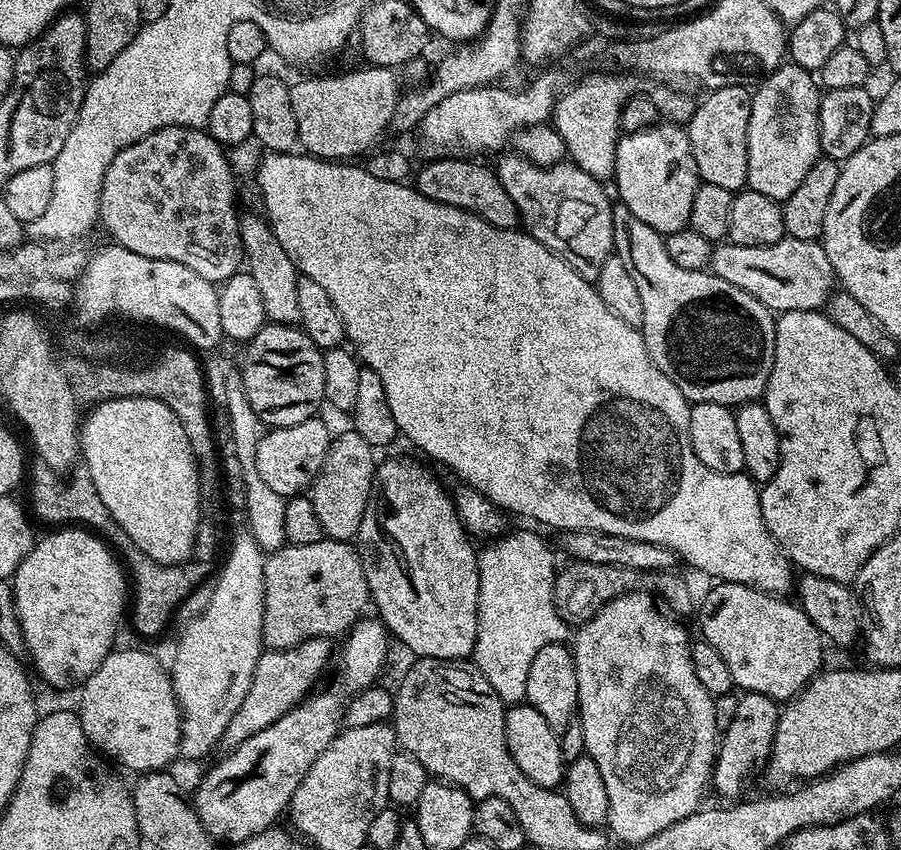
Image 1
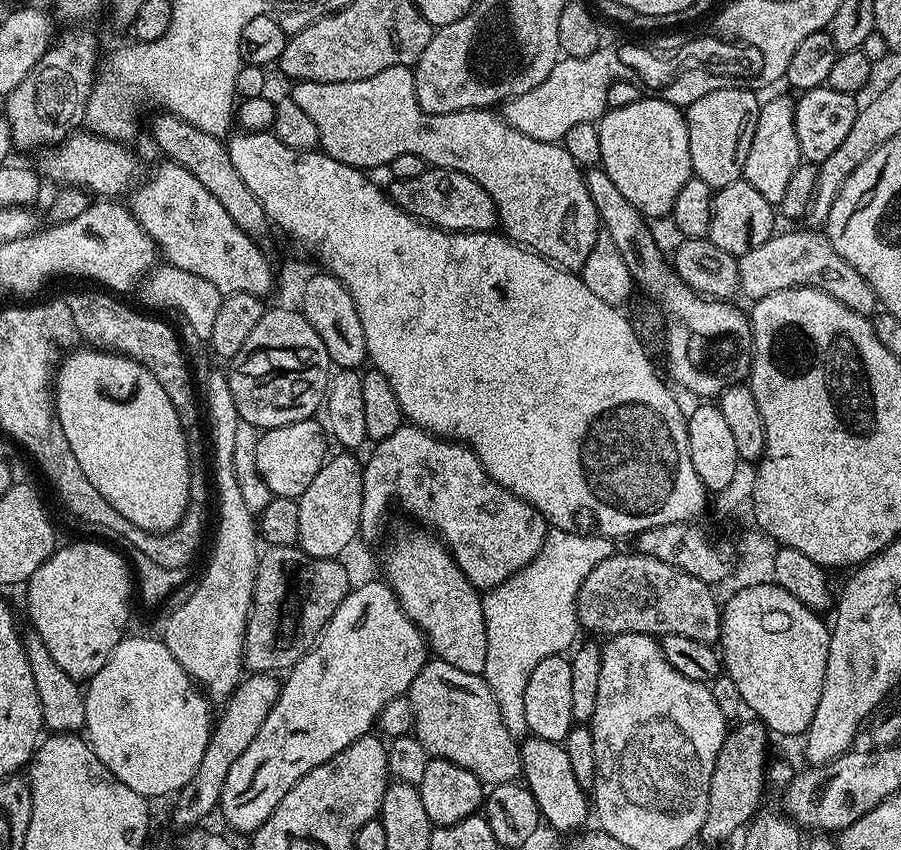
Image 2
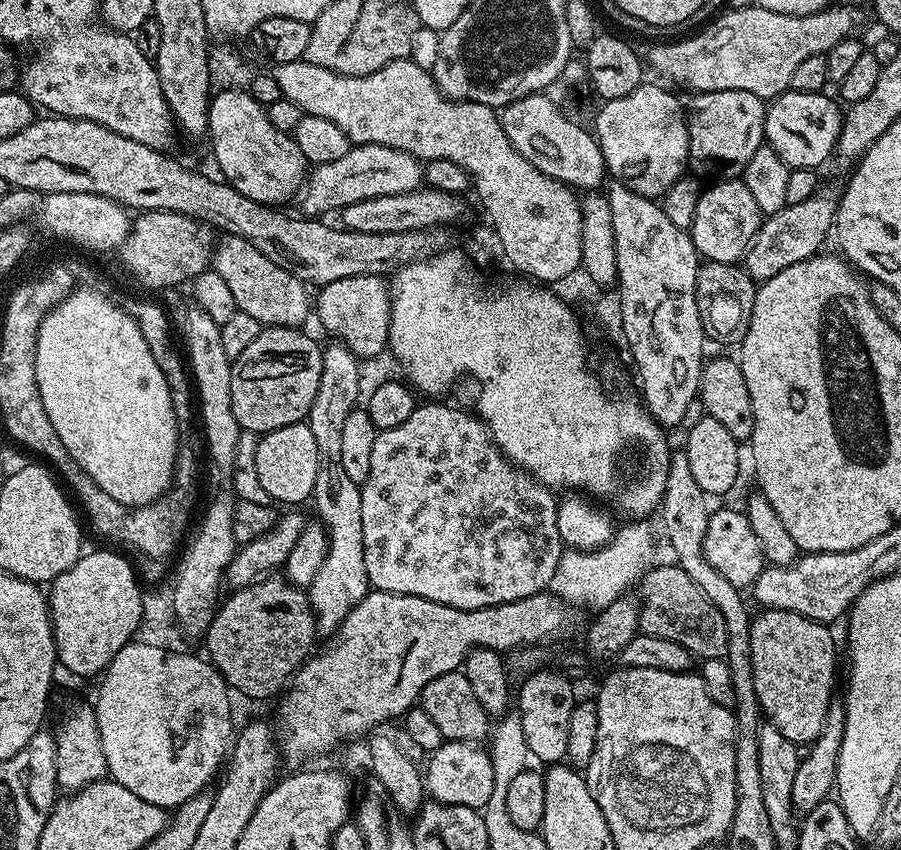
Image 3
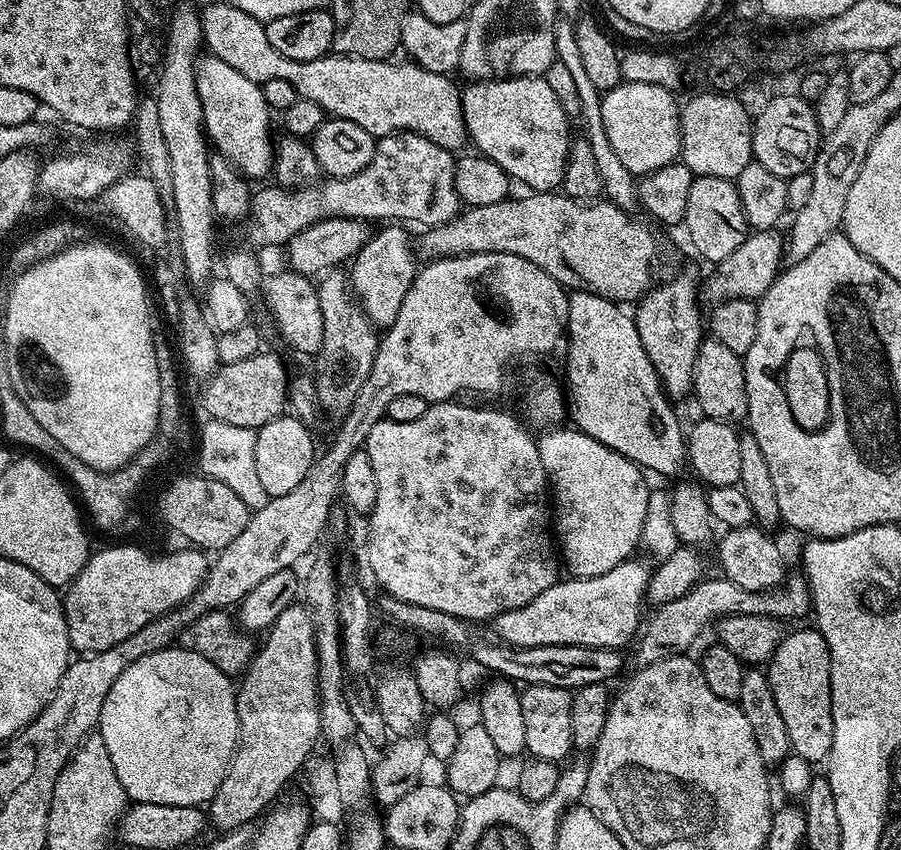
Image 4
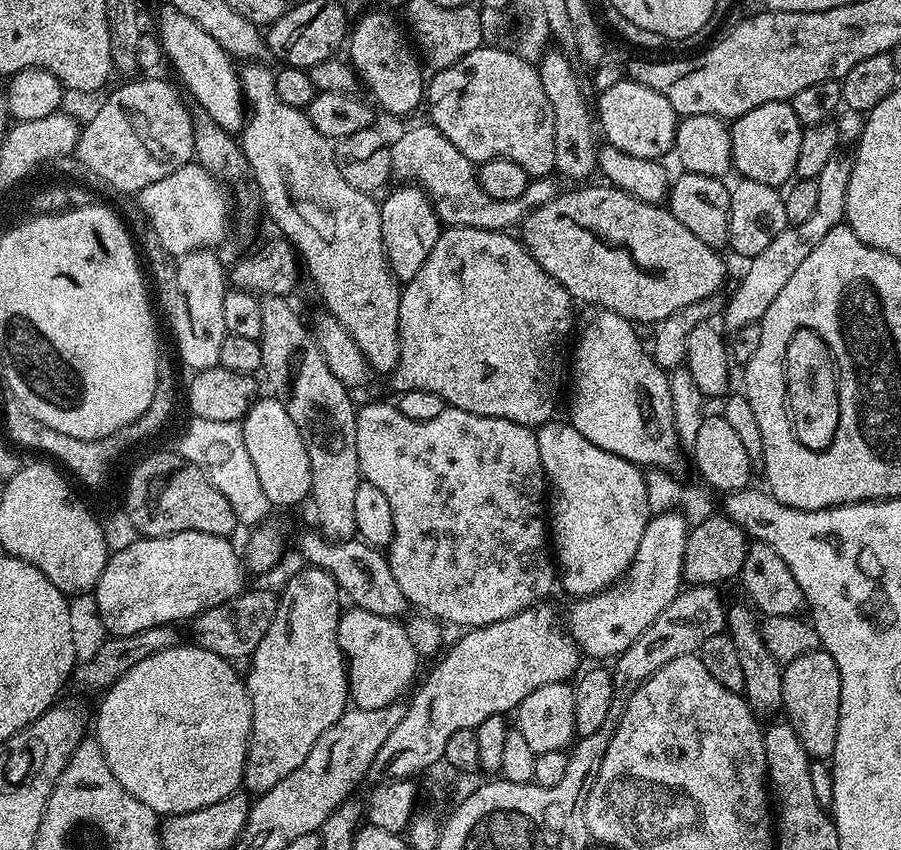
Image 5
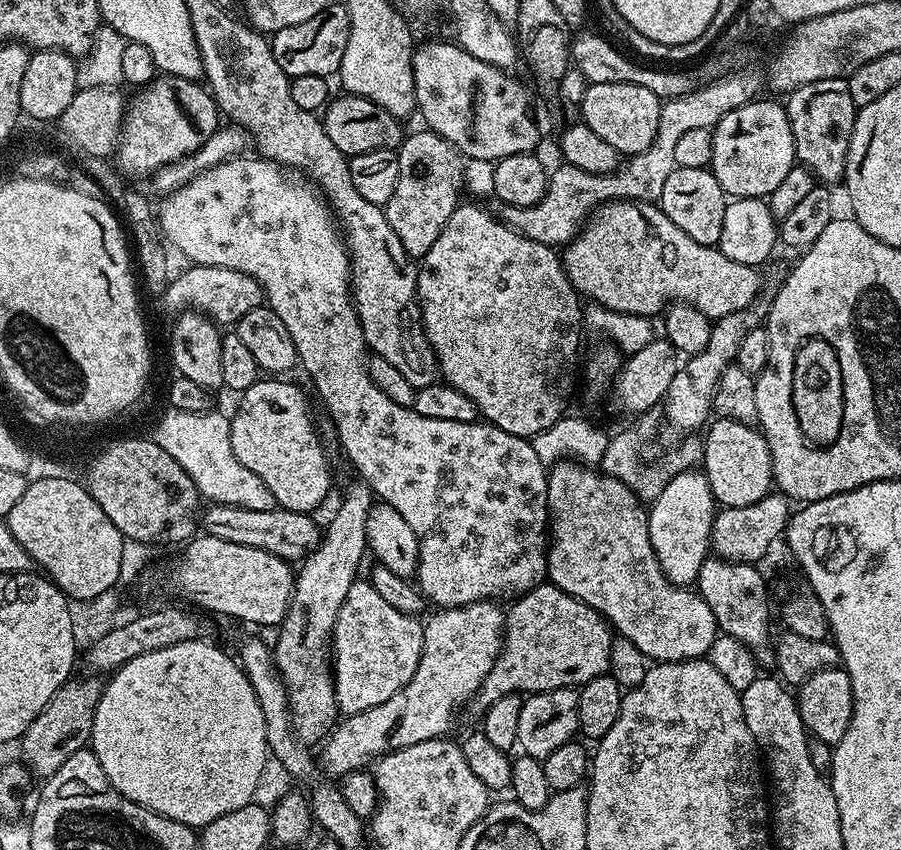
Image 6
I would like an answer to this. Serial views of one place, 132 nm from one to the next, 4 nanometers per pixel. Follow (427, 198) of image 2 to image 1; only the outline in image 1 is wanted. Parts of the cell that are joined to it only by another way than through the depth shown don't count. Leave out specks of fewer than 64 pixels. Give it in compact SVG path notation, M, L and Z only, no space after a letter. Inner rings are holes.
M441 156L427 161L428 165L415 173L416 181L414 187L426 198L434 202L442 202L446 206L458 206L486 222L490 226L499 228L516 228L518 217L516 214L516 204L506 194L502 182L497 178L495 171L488 168L476 158L461 158L459 156Z

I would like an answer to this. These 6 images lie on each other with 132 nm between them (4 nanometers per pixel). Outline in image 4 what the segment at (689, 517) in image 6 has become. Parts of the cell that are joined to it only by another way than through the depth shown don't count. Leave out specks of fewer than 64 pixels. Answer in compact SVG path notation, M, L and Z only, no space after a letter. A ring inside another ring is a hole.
M636 559L624 560L614 566L614 570L594 578L557 579L556 584L550 586L550 590L542 590L534 602L526 602L526 606L518 606L518 610L508 610L496 617L495 635L515 648L594 646L623 649L623 644L637 635L642 624L640 611L646 608L650 568Z

